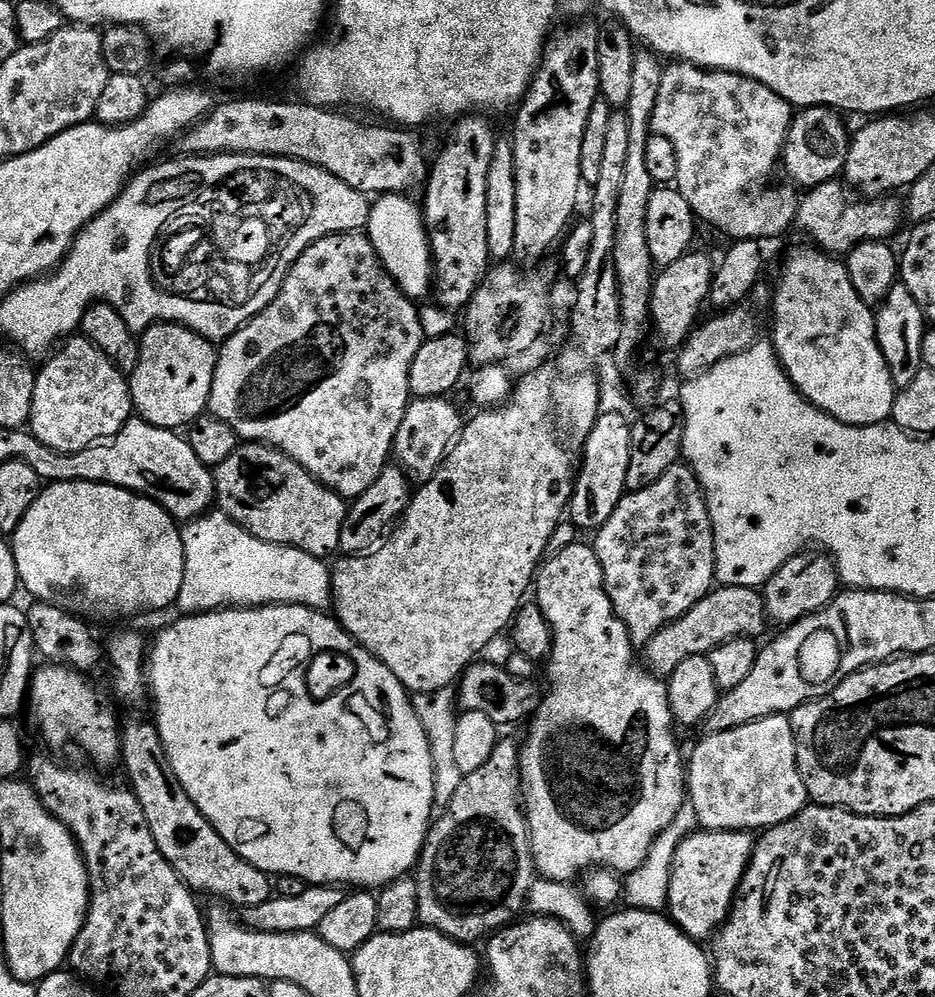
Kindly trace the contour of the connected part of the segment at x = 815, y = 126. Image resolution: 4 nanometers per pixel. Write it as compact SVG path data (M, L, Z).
M823 106L801 108L793 115L792 125L788 127L788 136L784 139L782 168L788 171L789 178L793 180L791 183L797 189L817 188L819 184L836 180L843 173L850 132L844 129L840 119L842 116L839 111Z

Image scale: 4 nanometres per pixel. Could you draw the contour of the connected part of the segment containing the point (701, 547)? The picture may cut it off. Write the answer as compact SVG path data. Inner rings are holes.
M678 462L674 466L670 466L670 470L666 470L666 474L662 474L662 478L658 478L658 482L654 482L637 492L628 492L624 495L618 502L614 514L610 514L608 521L595 533L594 547L598 554L598 562L604 571L604 589L610 598L614 614L626 626L629 636L632 637L633 645L636 646L648 644L650 638L654 634L658 634L658 630L662 630L662 626L682 618L682 614L686 614L690 610L690 606L702 602L705 594L712 591L716 584L716 551L714 550L714 534L712 533L712 523L708 513L708 503L698 478L684 462Z

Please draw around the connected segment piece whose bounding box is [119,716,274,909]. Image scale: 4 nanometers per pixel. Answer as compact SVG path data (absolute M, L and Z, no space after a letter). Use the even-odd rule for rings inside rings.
M132 716L128 721L123 721L120 730L119 763L124 764L130 791L138 798L142 814L146 814L150 834L154 834L154 842L158 842L162 858L170 862L170 866L184 879L184 883L193 893L205 892L208 896L217 896L220 899L217 901L228 906L236 904L237 909L258 906L272 899L274 884L269 873L258 870L253 864L243 860L221 838L218 830L214 830L202 810L194 806L190 794L182 790L178 778L168 765L160 735L151 719L139 720Z

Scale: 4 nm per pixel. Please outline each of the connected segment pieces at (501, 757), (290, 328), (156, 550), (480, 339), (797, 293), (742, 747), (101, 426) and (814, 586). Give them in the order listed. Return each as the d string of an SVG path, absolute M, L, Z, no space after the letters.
M497 739L494 746L494 754L484 763L479 770L474 770L474 774L464 776L461 785L454 793L454 798L444 809L433 819L428 836L424 840L424 849L420 852L420 862L414 869L414 879L416 889L418 890L418 914L419 923L426 928L433 928L442 934L446 934L451 940L458 940L461 944L471 945L472 940L483 941L489 934L513 923L521 915L520 910L524 910L528 891L532 888L534 879L534 865L532 862L532 851L528 841L528 822L524 818L524 809L522 807L522 789L520 787L520 748L512 740Z
M363 231L322 236L307 245L303 251L296 261L293 259L287 265L275 289L276 297L261 312L257 311L230 339L219 345L214 382L208 399L208 412L229 424L241 441L271 444L279 452L285 452L315 480L343 496L345 501L351 502L356 497L366 494L370 486L374 486L378 474L382 474L382 470L389 463L392 443L398 434L398 426L402 426L404 412L410 403L410 362L414 362L414 354L418 354L420 345L424 343L426 331L424 332L423 326L420 325L420 316L416 313L417 305L408 299L407 294L392 281L390 274L380 265L374 246Z
M85 480L48 484L41 491L34 506L30 506L30 510L26 510L26 516L22 518L22 522L17 526L15 532L11 533L10 543L14 558L20 565L20 582L23 591L26 590L30 595L36 596L32 598L35 598L39 603L53 604L64 608L77 618L87 618L89 621L120 620L123 616L136 616L139 612L160 612L163 608L173 607L182 590L184 551L177 521L173 520L172 515L156 501L149 500L147 496L141 496L138 492L131 492L128 488L119 488L113 484L101 486Z
M512 262L497 263L485 275L463 313L463 331L473 365L508 362L511 356L520 356L535 346L536 339L544 332L544 319L548 316L548 287L551 284L551 278L544 272L532 272L528 280L523 280Z
M815 247L796 248L784 260L784 265L780 268L780 281L776 284L776 293L772 296L772 336L770 343L776 350L776 357L780 360L780 367L784 369L786 375L792 380L797 392L806 397L815 408L821 408L826 414L838 418L843 424L857 424L866 426L867 424L883 424L892 415L894 398L898 391L896 383L890 378L890 370L886 366L886 358L882 358L882 350L876 341L876 317L873 309L862 298L858 298L858 290L850 282L850 274L839 259L825 254Z
M787 715L767 716L761 720L750 722L746 726L738 726L734 730L726 730L725 732L713 732L705 735L705 737L705 740L693 750L692 761L689 762L688 760L686 764L686 796L694 808L696 823L701 829L710 832L746 832L757 830L756 828L767 830L794 818L809 803L808 791L802 782L802 774L798 770L798 762L796 761L792 721Z
M79 334L69 335L67 339L65 339L63 343L47 357L47 359L48 358L49 360L46 361L44 365L39 365L36 373L36 385L34 386L34 402L32 403L30 431L32 435L38 438L38 442L50 446L50 450L54 450L55 452L77 452L83 448L89 448L91 444L104 442L113 436L117 436L122 430L122 426L133 419L134 409L132 407L132 390L129 381L126 379L125 373L118 371L110 362L110 358L106 358L106 354L102 354L102 350L98 350L98 346L94 346L86 337Z
M805 550L787 560L762 589L764 609L769 621L776 626L787 626L822 610L841 591L838 565L823 550Z

